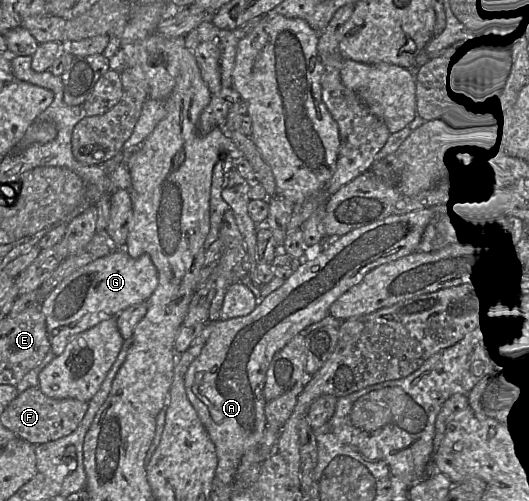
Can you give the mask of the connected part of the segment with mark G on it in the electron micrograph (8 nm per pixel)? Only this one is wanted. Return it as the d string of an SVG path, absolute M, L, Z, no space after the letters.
M117 249L77 269L63 279L40 304L45 317L50 351L55 356L60 355L75 335L103 320L116 317L132 305L146 302L157 284L157 269L148 254L132 258L126 251Z

